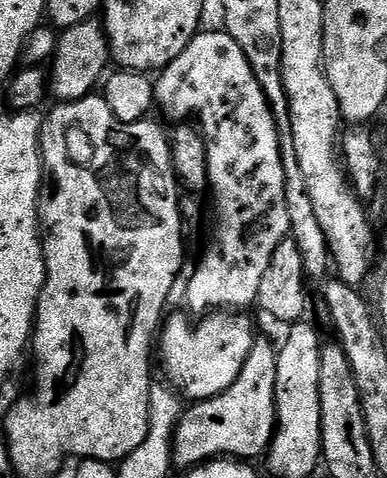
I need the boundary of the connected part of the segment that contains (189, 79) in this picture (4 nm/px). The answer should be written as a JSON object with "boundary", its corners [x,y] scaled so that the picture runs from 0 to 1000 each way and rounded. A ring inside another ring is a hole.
{"boundary":[[[568,59],[532,63],[499,75],[475,107],[398,163],[403,222],[424,228],[439,245],[465,247],[455,251],[504,251],[519,285],[532,293],[537,387],[543,408],[558,421],[558,483],[527,533],[514,533],[509,569],[491,586],[483,634],[494,644],[527,649],[517,653],[654,638],[667,619],[667,600],[677,594],[677,577],[687,561],[698,561],[698,536],[708,536],[708,519],[718,519],[718,510],[729,510],[729,502],[749,490],[724,278],[698,234],[698,218],[656,159],[656,142],[646,142],[646,126],[636,126],[636,109],[615,100],[615,84]]]}

